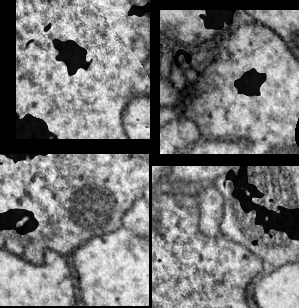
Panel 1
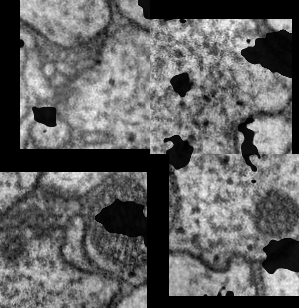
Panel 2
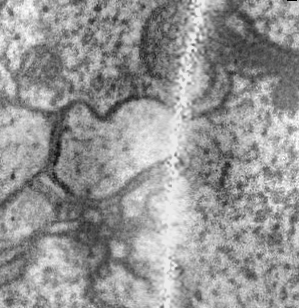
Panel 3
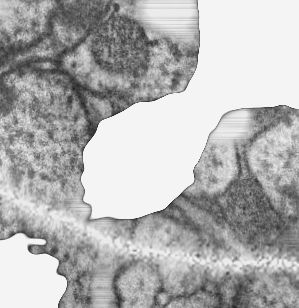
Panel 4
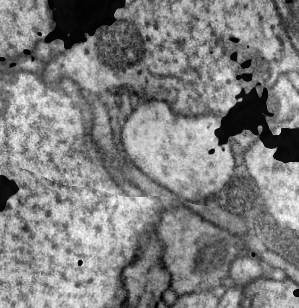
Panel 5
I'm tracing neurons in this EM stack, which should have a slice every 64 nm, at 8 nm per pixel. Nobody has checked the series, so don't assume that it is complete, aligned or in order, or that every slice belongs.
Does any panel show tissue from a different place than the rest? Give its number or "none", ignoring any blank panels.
none

